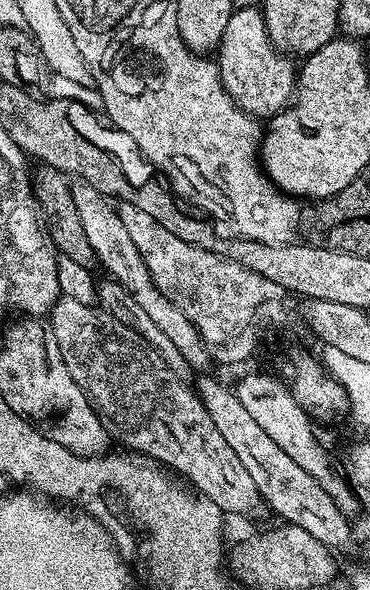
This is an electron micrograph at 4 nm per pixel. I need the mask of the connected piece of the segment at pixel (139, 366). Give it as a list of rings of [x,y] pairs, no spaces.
[[[61,295],[52,305],[50,335],[62,354],[62,362],[66,362],[66,370],[70,370],[70,376],[88,399],[89,406],[105,431],[116,434],[115,443],[119,447],[133,448],[141,457],[152,462],[162,458],[162,466],[170,462],[170,470],[185,476],[199,495],[220,507],[221,513],[244,512],[258,504],[253,479],[246,474],[245,468],[238,462],[230,447],[226,446],[200,400],[196,403],[196,416],[204,416],[204,432],[188,432],[188,448],[180,448],[180,456],[172,456],[172,392],[185,392],[189,385],[168,369],[167,362],[130,325],[123,324],[118,317],[96,307]]]

